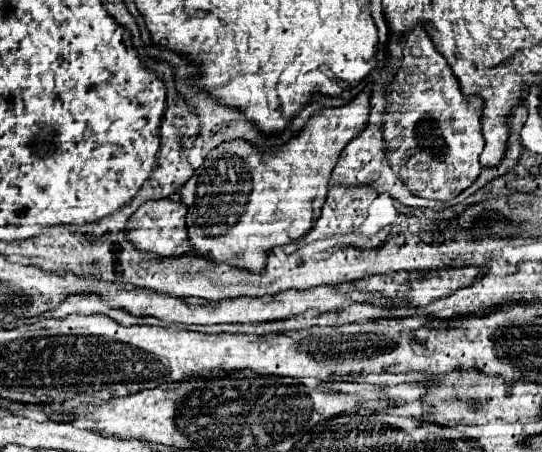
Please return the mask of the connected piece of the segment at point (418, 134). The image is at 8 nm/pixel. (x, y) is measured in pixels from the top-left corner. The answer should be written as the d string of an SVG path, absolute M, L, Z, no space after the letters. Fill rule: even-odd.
M423 24L413 26L413 30L405 36L403 62L391 82L391 104L383 116L383 140L385 140L385 156L395 172L395 176L405 182L405 186L423 198L433 200L451 200L465 188L473 184L473 180L481 172L479 156L483 152L483 134L481 134L481 110L483 100L475 96L465 96L461 92L461 84L457 82L451 66L445 62L445 56L437 52L429 34L425 34Z

